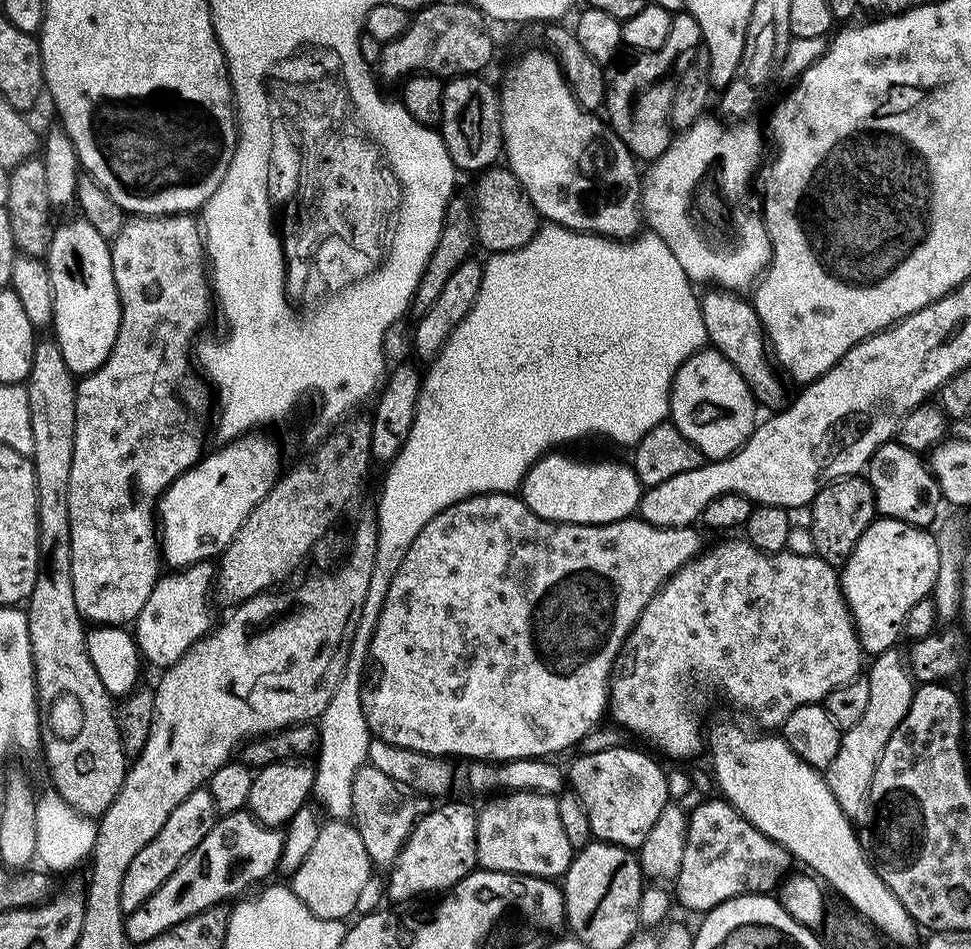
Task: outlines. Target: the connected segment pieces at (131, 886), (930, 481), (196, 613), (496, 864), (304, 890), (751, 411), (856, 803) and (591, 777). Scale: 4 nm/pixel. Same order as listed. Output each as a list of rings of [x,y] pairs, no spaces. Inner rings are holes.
[[[207,787],[195,788],[188,797],[166,818],[166,826],[158,830],[158,834],[138,854],[134,854],[134,862],[126,869],[126,878],[122,878],[122,910],[125,914],[138,910],[148,899],[158,891],[162,882],[178,870],[178,866],[196,849],[198,842],[210,834],[210,830],[218,819],[214,806],[214,798],[208,793]]]
[[[895,438],[887,440],[868,459],[866,479],[870,482],[870,490],[874,490],[876,510],[881,517],[901,520],[915,528],[928,528],[937,523],[936,515],[942,507],[939,482],[921,453],[906,450]]]
[[[203,560],[164,575],[157,580],[151,598],[136,616],[132,632],[141,657],[163,670],[173,665],[204,635],[213,629],[208,596],[211,597],[217,567]]]
[[[505,791],[503,794],[497,795],[497,800],[492,800],[483,809],[477,811],[477,856],[476,862],[480,868],[486,870],[498,870],[499,872],[514,872],[518,876],[542,876],[545,878],[560,878],[563,877],[568,867],[572,862],[574,850],[570,846],[570,838],[566,838],[566,830],[562,830],[562,818],[558,818],[558,802],[555,795],[548,795],[542,792],[531,791]]]
[[[329,819],[321,827],[317,841],[311,847],[310,854],[306,855],[302,866],[290,877],[290,887],[292,893],[318,918],[344,920],[355,910],[360,895],[367,890],[368,879],[371,878],[372,871],[374,871],[374,865],[368,856],[366,842],[362,842],[362,834],[356,828],[355,823],[349,822],[347,819]]]
[[[711,346],[686,358],[672,379],[671,423],[676,424],[708,460],[726,458],[748,441],[758,423],[756,411],[758,405],[742,374],[738,374],[724,355]]]
[[[891,648],[873,659],[876,661],[866,673],[870,686],[870,702],[866,705],[866,714],[862,714],[862,719],[855,726],[843,729],[838,754],[834,754],[834,762],[830,762],[830,766],[822,772],[838,806],[842,806],[842,810],[850,818],[857,818],[864,811],[869,811],[868,795],[882,750],[886,742],[890,742],[890,734],[894,734],[898,722],[902,722],[902,718],[906,718],[910,710],[914,681],[912,673],[906,667],[905,657],[898,653],[896,648]]]
[[[600,748],[578,757],[572,769],[567,769],[567,783],[582,802],[597,841],[631,850],[639,850],[646,842],[646,834],[650,834],[658,814],[670,802],[665,769],[660,769],[657,757],[652,756],[636,748]]]

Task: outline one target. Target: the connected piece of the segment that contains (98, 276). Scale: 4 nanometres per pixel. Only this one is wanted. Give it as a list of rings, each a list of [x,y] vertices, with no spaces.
[[[83,218],[68,220],[52,233],[52,241],[48,247],[46,263],[50,274],[50,286],[54,298],[51,327],[56,328],[54,339],[62,350],[62,358],[66,358],[66,366],[77,377],[96,372],[106,362],[110,350],[114,346],[114,338],[118,338],[120,325],[120,299],[114,282],[112,269],[112,250],[109,241],[90,222]]]

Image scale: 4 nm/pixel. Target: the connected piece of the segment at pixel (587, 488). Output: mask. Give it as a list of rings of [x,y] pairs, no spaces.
[[[553,450],[540,457],[535,464],[532,465],[530,471],[524,475],[524,483],[520,485],[518,492],[522,497],[524,504],[533,512],[538,514],[538,518],[543,520],[553,520],[559,524],[613,524],[619,520],[629,519],[639,509],[640,497],[642,495],[642,485],[640,479],[636,476],[636,471],[627,463],[615,464],[612,460],[575,460],[572,456],[567,456],[566,453],[560,452],[564,450]]]

